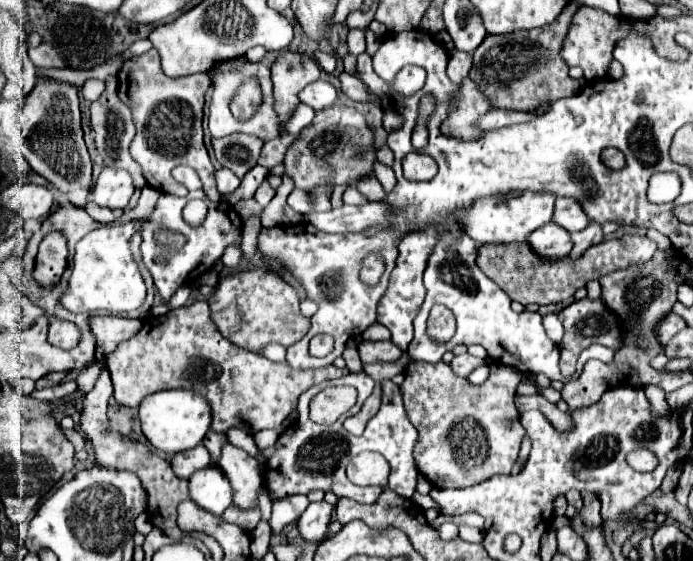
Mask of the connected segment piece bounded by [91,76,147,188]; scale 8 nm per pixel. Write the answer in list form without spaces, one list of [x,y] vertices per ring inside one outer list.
[[[109,76],[105,92],[99,96],[99,100],[91,102],[91,130],[95,132],[95,144],[97,144],[99,154],[103,156],[105,166],[127,170],[133,178],[135,188],[141,188],[147,184],[141,174],[141,166],[129,156],[129,142],[135,136],[135,122],[133,122],[129,106],[125,102],[121,102],[121,98],[117,96],[117,84],[119,84],[117,76]]]

